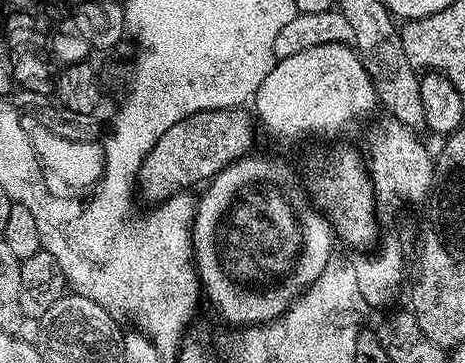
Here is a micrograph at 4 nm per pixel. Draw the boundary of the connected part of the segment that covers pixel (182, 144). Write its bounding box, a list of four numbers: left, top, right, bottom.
[137,108,254,204]

